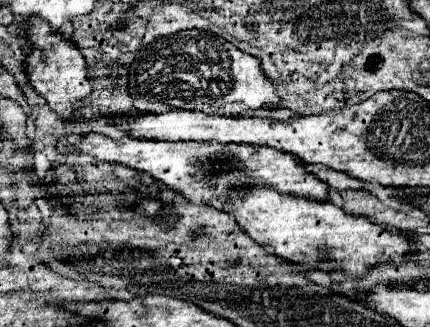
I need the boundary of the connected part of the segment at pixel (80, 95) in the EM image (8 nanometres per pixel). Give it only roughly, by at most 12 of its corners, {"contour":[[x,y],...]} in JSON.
{"contour":[[28,29],[30,85],[64,121],[90,97],[86,59],[72,41]]}

